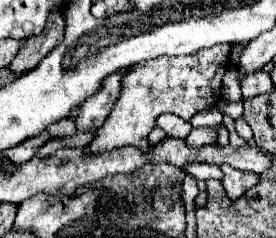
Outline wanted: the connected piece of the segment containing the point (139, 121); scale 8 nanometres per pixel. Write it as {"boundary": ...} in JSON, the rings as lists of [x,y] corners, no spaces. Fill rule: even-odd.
{"boundary":[[[216,44],[216,50],[200,50],[200,54],[190,56],[160,56],[128,68],[122,78],[120,98],[104,126],[96,132],[94,142],[88,146],[90,152],[110,152],[120,146],[138,146],[146,152],[148,132],[156,126],[160,114],[172,112],[190,122],[196,112],[214,106],[220,98],[222,76],[228,70],[228,52],[228,44]]]}

